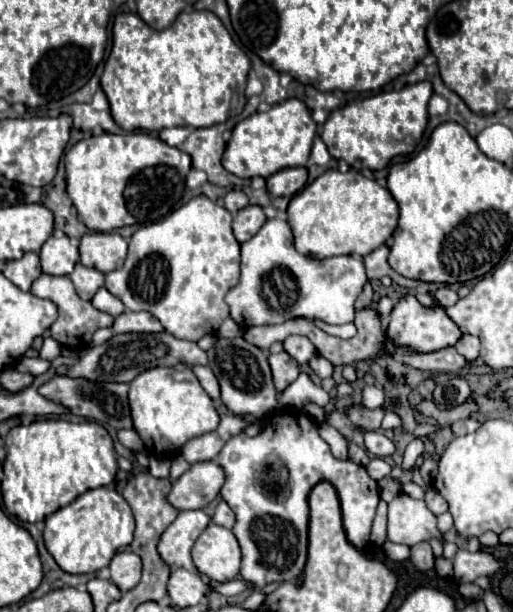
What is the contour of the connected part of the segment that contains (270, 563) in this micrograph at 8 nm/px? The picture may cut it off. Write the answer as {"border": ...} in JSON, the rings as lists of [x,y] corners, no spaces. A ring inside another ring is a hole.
{"border":[[[278,411],[264,431],[256,437],[240,433],[232,437],[216,459],[224,471],[226,481],[222,485],[222,499],[236,513],[234,535],[242,549],[240,575],[244,581],[264,587],[272,581],[294,581],[300,577],[308,555],[308,493],[320,481],[330,481],[342,501],[344,531],[348,541],[362,549],[370,541],[370,529],[376,513],[378,483],[366,473],[362,465],[336,459],[330,453],[328,443],[318,435],[318,425],[304,411]],[[278,461],[288,469],[288,495],[284,499],[272,499],[264,491],[264,473]]]}

